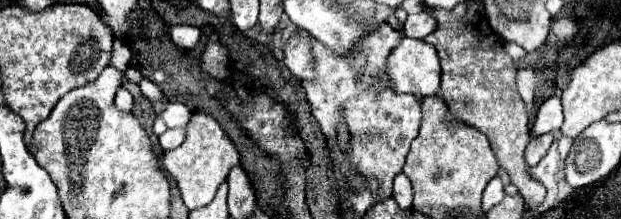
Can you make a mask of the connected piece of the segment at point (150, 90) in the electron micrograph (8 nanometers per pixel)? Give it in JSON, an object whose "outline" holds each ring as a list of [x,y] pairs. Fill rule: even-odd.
{"outline":[[[143,78],[143,80],[139,82],[139,88],[141,88],[141,94],[145,94],[149,100],[161,100],[161,98],[165,98],[163,92],[157,88],[157,84],[153,84],[153,82],[147,80],[147,78]]]}

